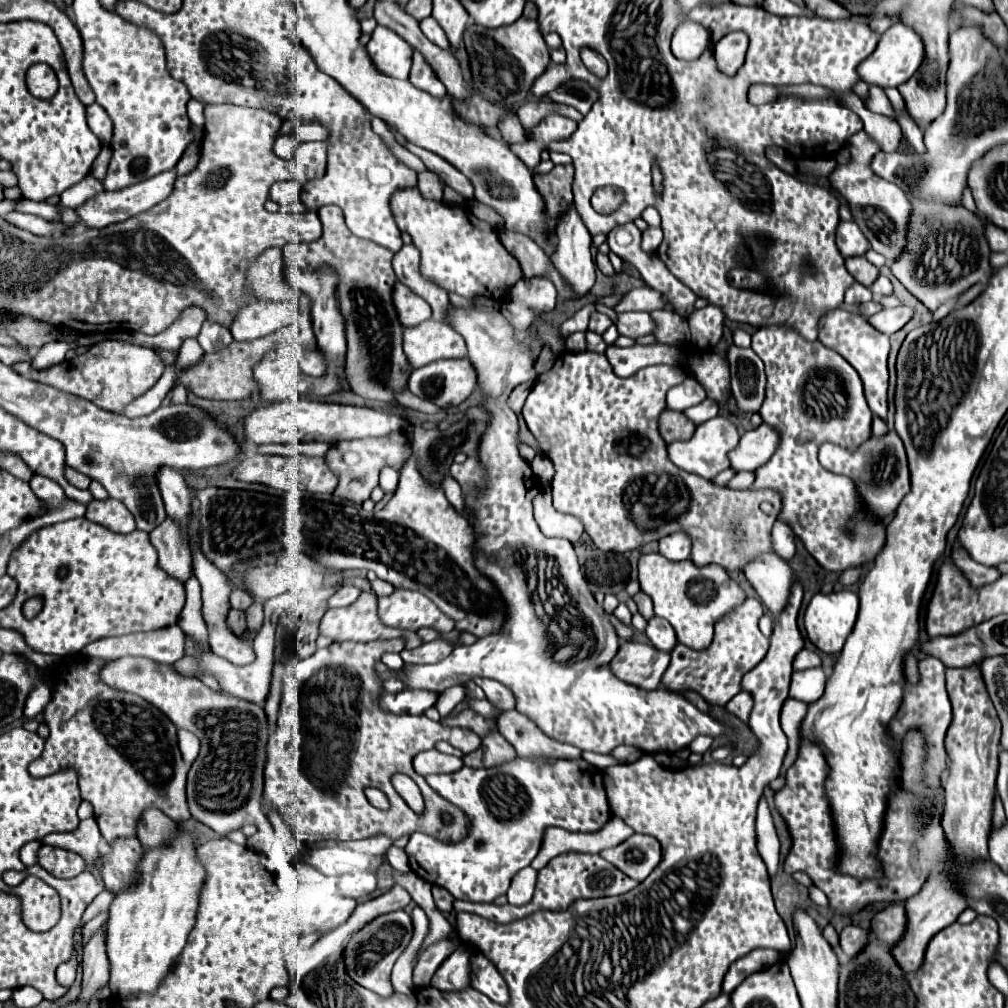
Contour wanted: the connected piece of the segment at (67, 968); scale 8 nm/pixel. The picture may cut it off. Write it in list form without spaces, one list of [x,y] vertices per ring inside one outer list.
[[[75,945],[71,959],[57,967],[57,981],[59,981],[59,985],[63,985],[63,987],[71,987],[73,985],[75,973],[77,973],[77,955],[79,955],[79,951],[77,951],[77,945]]]

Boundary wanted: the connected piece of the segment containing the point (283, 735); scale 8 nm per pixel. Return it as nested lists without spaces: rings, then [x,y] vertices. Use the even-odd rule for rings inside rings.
[[[401,639],[387,641],[369,641],[369,643],[333,643],[329,647],[317,649],[311,657],[299,659],[293,665],[293,671],[285,675],[283,683],[283,699],[279,705],[277,727],[269,737],[267,745],[267,765],[265,765],[265,793],[263,801],[267,807],[275,809],[281,819],[293,829],[295,837],[301,843],[313,845],[321,841],[351,841],[351,839],[367,839],[377,833],[387,833],[393,839],[403,835],[411,835],[415,831],[423,831],[435,837],[443,837],[443,841],[459,841],[465,835],[465,817],[459,809],[453,809],[449,801],[437,797],[433,789],[429,789],[427,781],[413,771],[413,757],[421,751],[435,749],[439,741],[447,741],[449,745],[461,749],[463,753],[473,753],[479,749],[481,739],[471,729],[461,727],[445,727],[439,721],[431,721],[425,715],[395,715],[381,707],[381,697],[385,695],[383,679],[379,677],[375,665],[381,663],[381,657],[389,651],[401,653],[405,643]],[[395,773],[409,775],[421,789],[425,799],[423,815],[415,815],[413,809],[403,801],[403,797],[393,789],[391,777]],[[377,787],[381,789],[391,803],[389,811],[375,809],[367,797],[365,789]],[[443,815],[451,815],[451,821],[445,823]]]

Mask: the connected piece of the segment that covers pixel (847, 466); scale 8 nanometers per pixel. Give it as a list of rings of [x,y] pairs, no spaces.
[[[887,431],[887,435],[883,437],[871,435],[855,451],[843,449],[833,443],[823,443],[819,449],[819,463],[831,473],[849,477],[857,487],[857,493],[861,497],[861,511],[849,519],[849,531],[861,521],[887,521],[895,513],[899,501],[911,489],[905,447],[895,431]]]

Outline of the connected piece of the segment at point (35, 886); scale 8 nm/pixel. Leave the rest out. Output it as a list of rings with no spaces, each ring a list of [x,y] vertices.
[[[27,875],[21,885],[13,887],[23,901],[23,921],[29,929],[47,931],[49,927],[57,925],[61,917],[59,895],[39,877]]]

